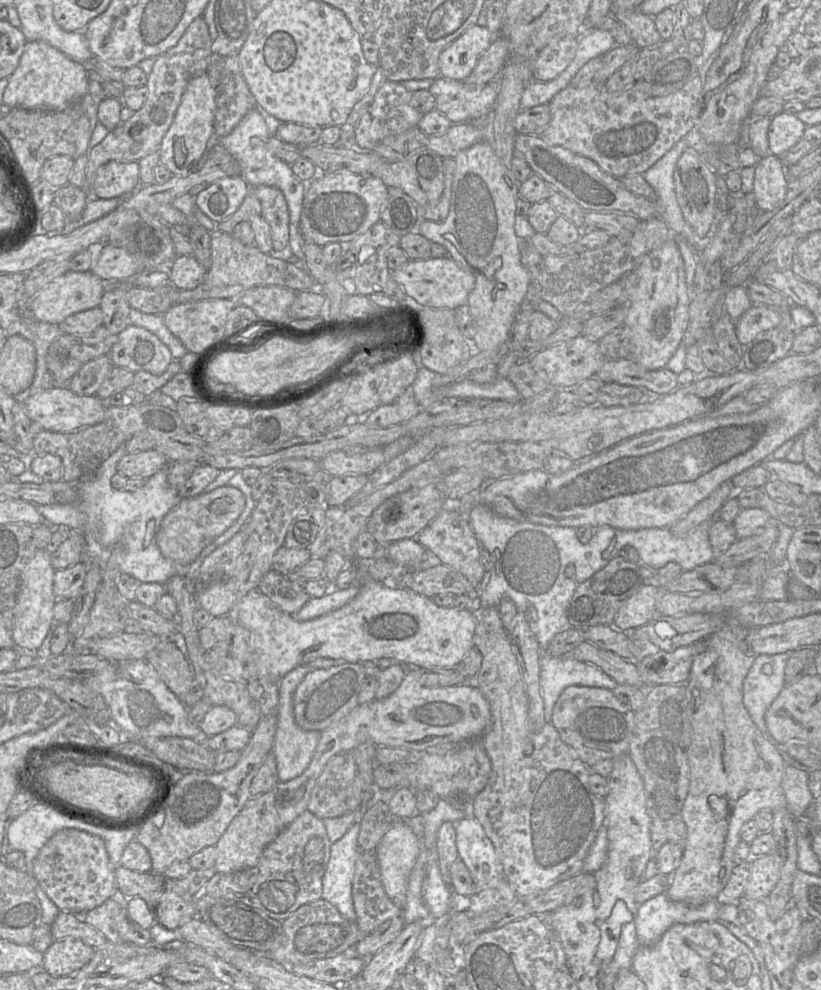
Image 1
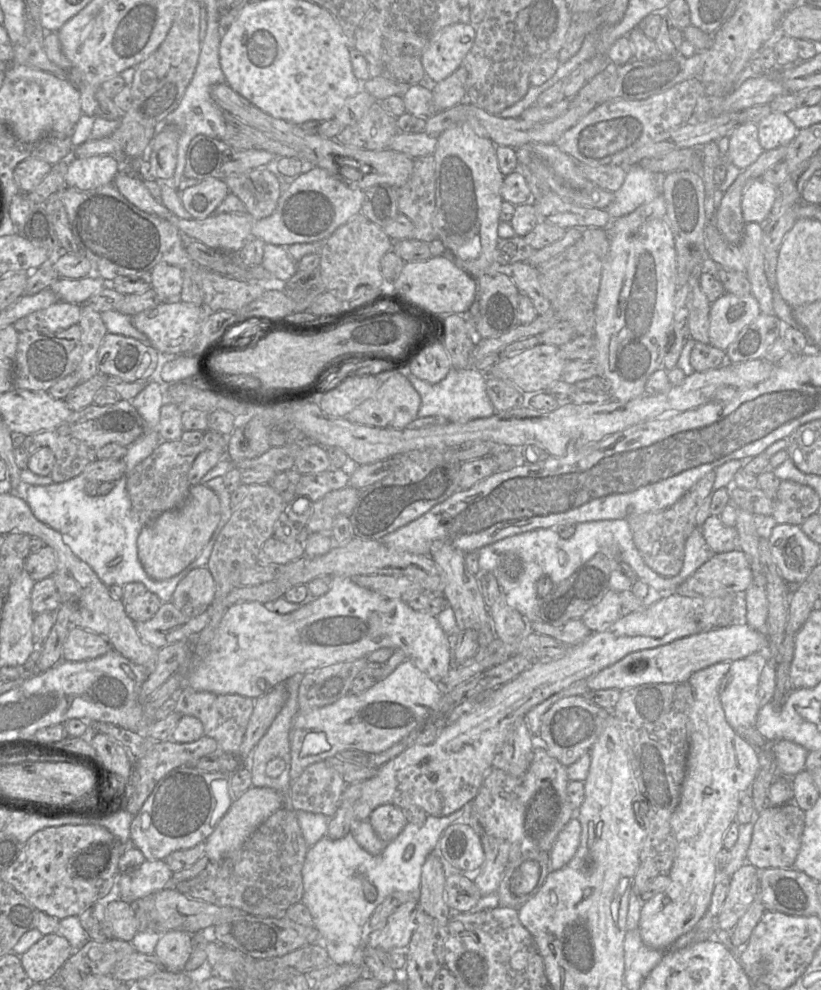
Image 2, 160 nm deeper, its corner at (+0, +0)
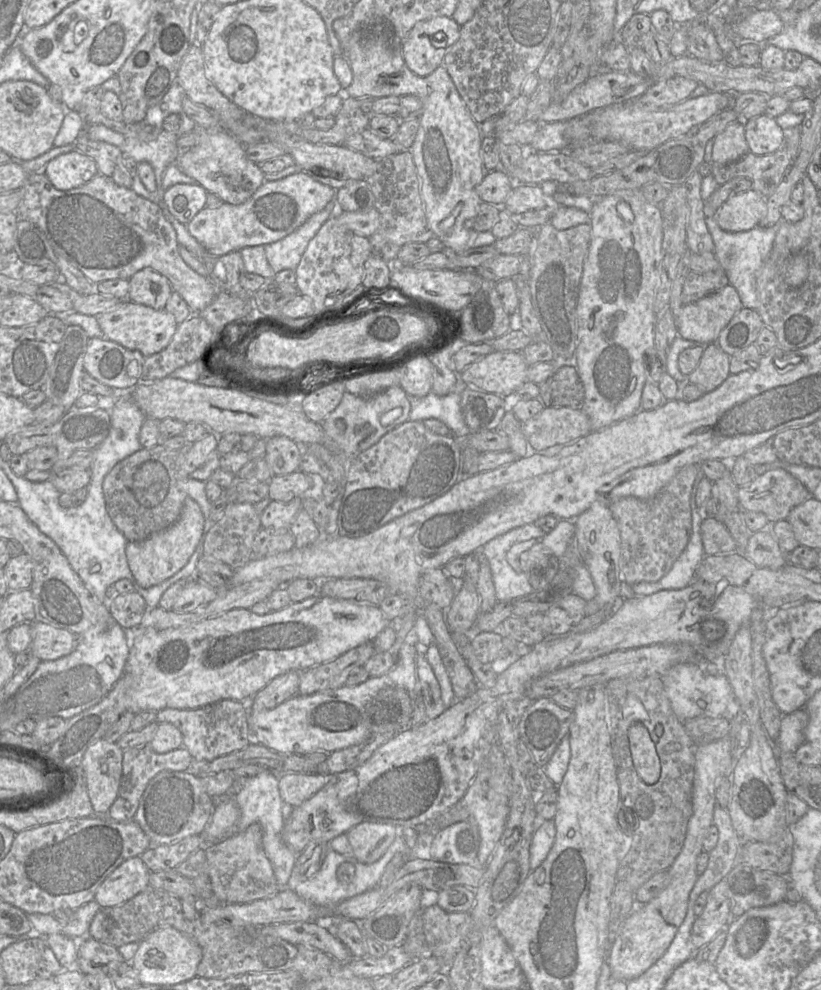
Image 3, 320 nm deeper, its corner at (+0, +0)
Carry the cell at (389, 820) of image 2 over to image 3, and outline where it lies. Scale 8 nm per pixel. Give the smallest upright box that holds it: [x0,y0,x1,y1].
[346,822,399,864]

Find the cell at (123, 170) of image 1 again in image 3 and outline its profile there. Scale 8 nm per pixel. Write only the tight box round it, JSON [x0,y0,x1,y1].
[43,150,99,191]

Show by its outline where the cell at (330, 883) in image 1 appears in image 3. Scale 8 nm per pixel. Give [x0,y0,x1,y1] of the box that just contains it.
[286,833,413,906]

